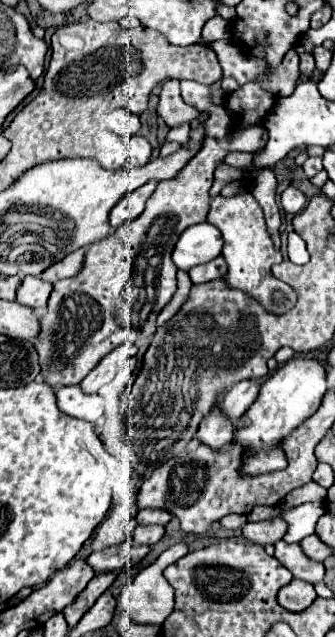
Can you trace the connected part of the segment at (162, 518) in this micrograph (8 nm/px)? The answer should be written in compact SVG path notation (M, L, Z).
M139 510L137 512L137 522L143 526L149 526L149 524L167 526L169 520L171 520L171 514L167 510Z

